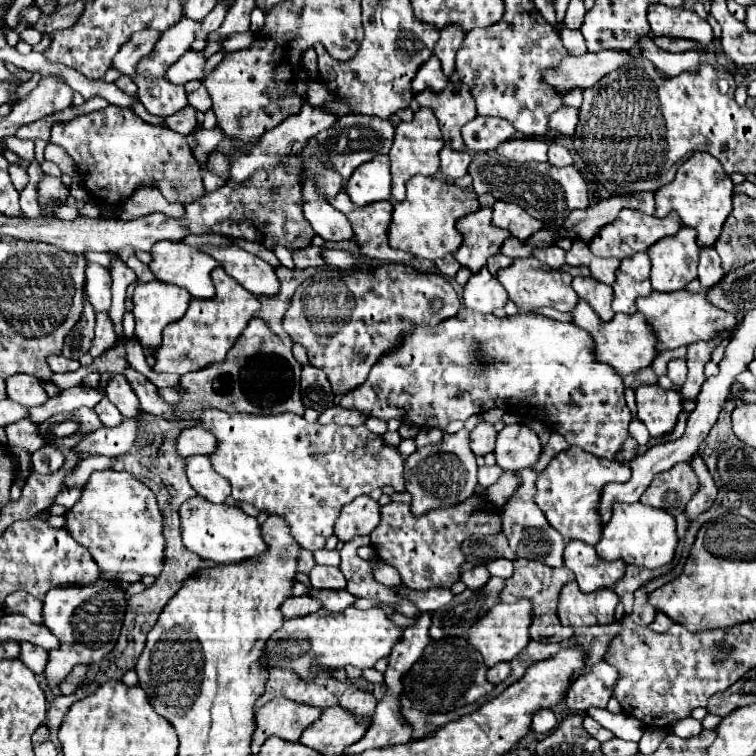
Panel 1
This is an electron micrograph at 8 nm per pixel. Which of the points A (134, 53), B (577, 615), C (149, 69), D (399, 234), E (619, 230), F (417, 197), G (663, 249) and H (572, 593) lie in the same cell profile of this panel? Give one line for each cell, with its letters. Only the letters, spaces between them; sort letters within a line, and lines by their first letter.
A
B H
C
D F
E
G

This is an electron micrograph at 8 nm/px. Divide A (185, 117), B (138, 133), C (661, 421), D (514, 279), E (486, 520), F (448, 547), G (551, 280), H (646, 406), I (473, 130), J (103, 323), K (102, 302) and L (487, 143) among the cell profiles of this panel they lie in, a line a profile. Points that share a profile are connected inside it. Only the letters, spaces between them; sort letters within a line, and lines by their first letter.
A
B
C H
D G
E F
I L
J
K

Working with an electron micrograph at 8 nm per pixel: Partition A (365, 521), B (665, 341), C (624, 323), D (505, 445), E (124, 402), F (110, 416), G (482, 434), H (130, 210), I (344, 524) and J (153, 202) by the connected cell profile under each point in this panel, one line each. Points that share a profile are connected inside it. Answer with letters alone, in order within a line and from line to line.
A I
B
C
D
E
F
G
H J

